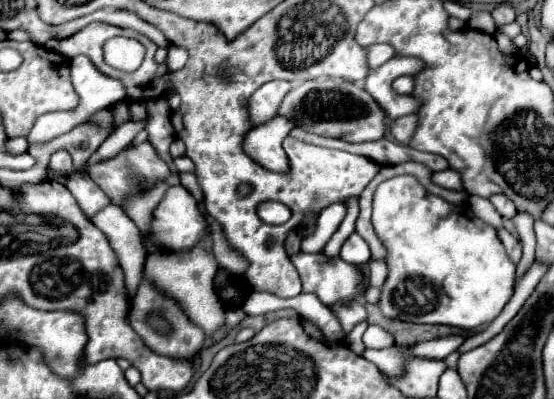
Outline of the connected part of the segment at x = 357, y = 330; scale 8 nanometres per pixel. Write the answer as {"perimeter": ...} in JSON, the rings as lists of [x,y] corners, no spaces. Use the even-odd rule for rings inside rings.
{"perimeter":[[[361,322],[345,337],[345,343],[348,347],[359,356],[362,355],[366,347],[362,342],[362,336],[368,327],[368,323]]]}

